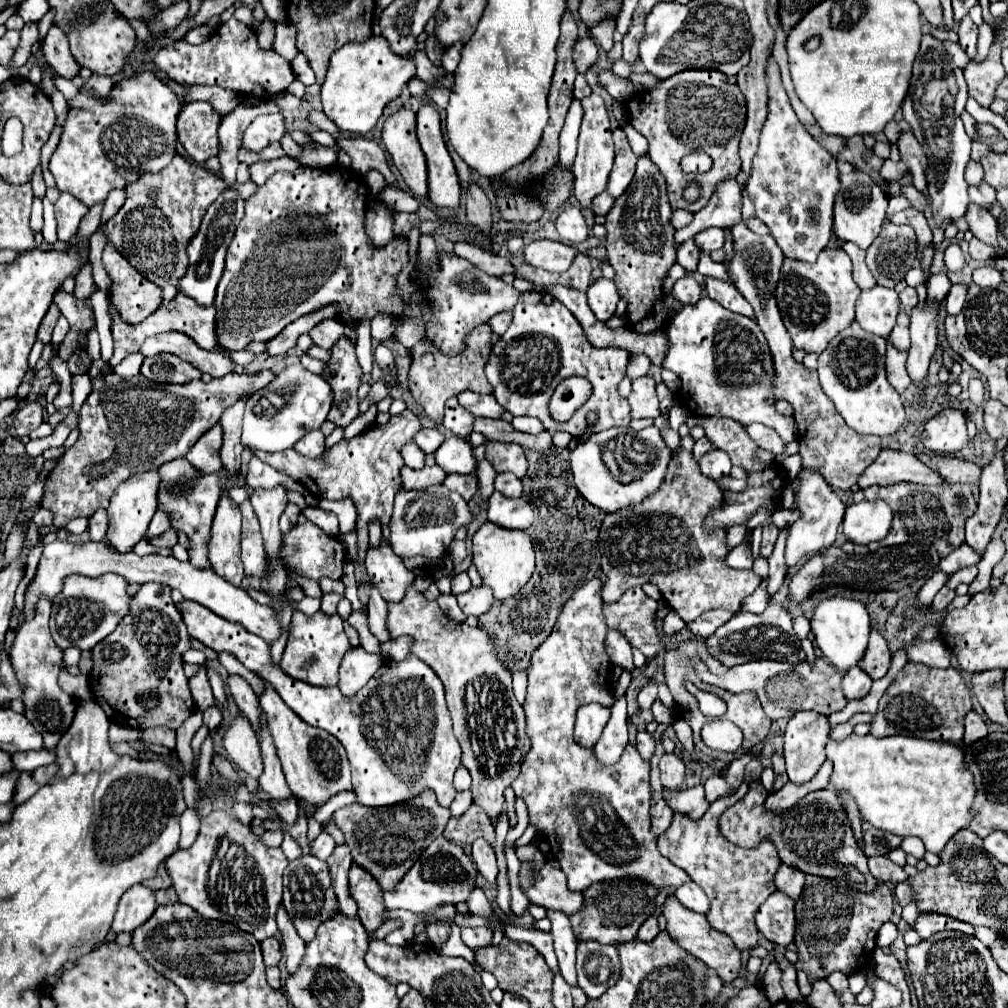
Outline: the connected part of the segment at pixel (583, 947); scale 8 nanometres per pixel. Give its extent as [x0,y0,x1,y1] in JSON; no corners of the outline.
[576,941,620,999]

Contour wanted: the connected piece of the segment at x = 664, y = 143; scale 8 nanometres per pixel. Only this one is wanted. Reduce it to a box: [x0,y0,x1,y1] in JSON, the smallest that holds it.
[626,69,746,213]

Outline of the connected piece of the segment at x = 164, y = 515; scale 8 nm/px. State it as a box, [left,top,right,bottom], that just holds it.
[146,507,172,539]

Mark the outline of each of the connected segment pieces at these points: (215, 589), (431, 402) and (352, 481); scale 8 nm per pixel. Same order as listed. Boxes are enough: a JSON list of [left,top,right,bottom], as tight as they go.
[[24,541,292,643],[408,325,492,423],[254,409,422,563]]

